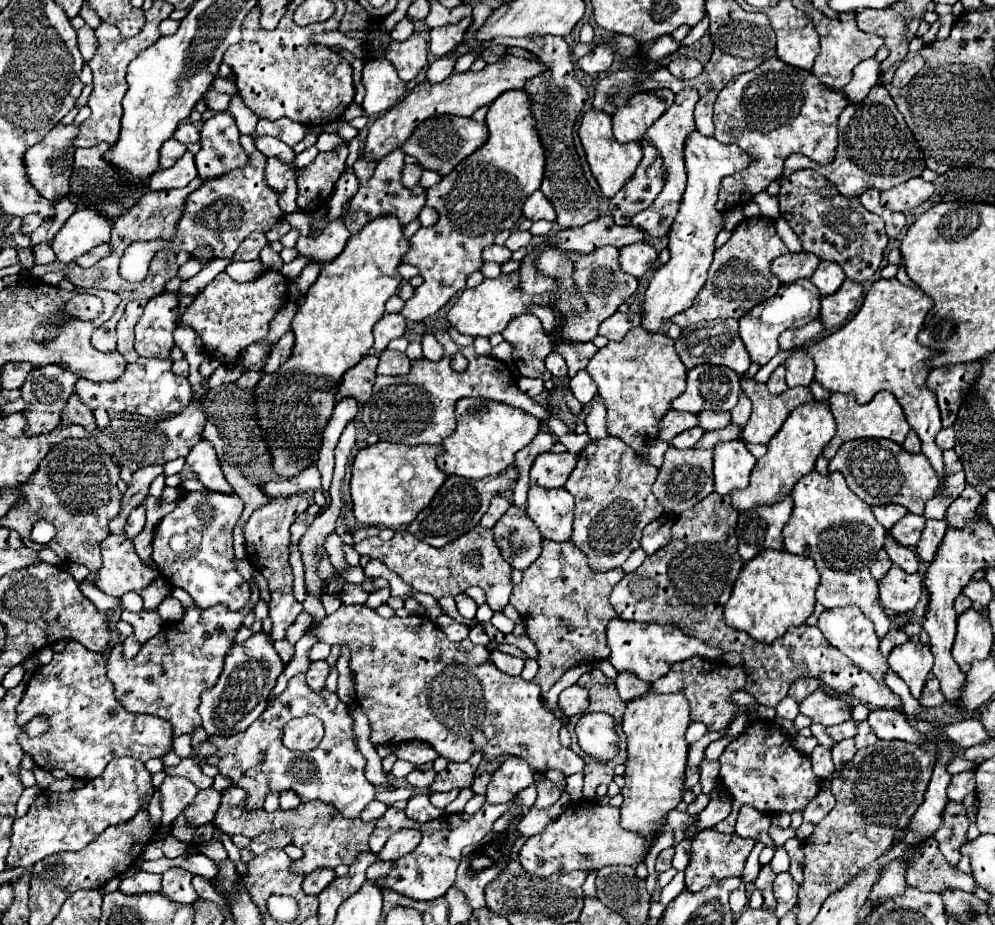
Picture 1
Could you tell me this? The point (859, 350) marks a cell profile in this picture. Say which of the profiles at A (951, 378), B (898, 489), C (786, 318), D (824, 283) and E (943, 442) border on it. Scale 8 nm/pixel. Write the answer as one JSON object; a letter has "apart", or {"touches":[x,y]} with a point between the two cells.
{"A":{"touches":[935,398]},"B":{"touches":[931,465]},"C":"apart","D":"apart","E":{"touches":[935,441]}}

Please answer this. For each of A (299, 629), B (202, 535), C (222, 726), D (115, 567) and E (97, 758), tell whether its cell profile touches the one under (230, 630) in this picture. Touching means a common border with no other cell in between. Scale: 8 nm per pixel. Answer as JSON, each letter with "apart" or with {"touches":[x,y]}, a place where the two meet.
{"A":"apart","B":{"touches":[229,607]},"C":{"touches":[212,686]},"D":"apart","E":{"touches":[126,708]}}

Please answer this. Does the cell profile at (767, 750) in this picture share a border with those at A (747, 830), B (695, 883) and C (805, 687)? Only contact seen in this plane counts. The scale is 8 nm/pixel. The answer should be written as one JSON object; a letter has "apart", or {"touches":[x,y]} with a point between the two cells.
{"A":{"touches":[753,808]},"B":{"touches":[723,832]},"C":"apart"}

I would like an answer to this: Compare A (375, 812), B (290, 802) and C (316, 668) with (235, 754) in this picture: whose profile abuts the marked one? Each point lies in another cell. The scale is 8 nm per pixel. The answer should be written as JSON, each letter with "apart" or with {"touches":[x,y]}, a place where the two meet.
{"A":{"touches":[365,807]},"B":{"touches":[292,790]},"C":{"touches":[311,688]}}

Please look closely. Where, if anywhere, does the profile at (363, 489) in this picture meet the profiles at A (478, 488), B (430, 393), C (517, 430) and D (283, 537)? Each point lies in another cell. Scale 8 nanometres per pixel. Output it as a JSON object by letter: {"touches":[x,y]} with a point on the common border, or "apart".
{"A":{"touches":[428,504]},"B":{"touches":[410,444]},"C":{"touches":[437,463]},"D":"apart"}

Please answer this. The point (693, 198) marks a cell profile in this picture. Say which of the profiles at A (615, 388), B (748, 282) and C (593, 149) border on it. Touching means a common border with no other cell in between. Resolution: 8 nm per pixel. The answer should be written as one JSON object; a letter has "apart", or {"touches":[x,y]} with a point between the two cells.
{"A":{"touches":[648,330]},"B":{"touches":[698,292]},"C":"apart"}

